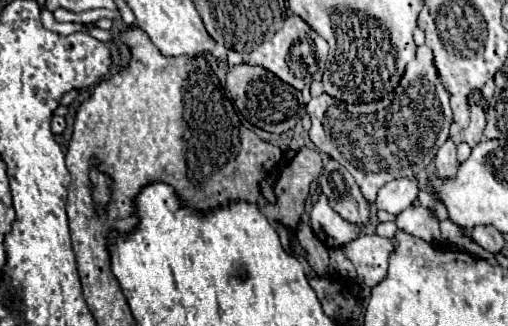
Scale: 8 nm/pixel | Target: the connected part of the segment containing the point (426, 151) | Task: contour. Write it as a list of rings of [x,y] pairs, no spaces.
[[[420,45],[416,51],[416,57],[406,65],[400,85],[388,95],[384,95],[382,99],[370,101],[370,103],[344,103],[328,93],[322,93],[320,97],[310,99],[306,109],[312,119],[310,139],[316,145],[316,149],[330,155],[340,165],[344,165],[354,175],[356,183],[360,185],[360,189],[364,191],[364,197],[370,203],[376,201],[378,189],[386,185],[388,181],[400,179],[400,177],[414,177],[422,169],[426,169],[434,161],[438,149],[448,141],[450,125],[452,125],[450,93],[438,75],[432,49],[426,45]]]

